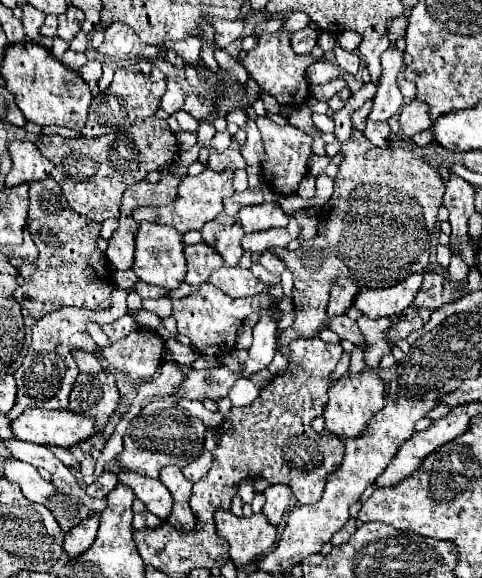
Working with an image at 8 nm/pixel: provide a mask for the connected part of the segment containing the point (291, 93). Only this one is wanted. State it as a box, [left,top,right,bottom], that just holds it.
[241,30,313,106]

